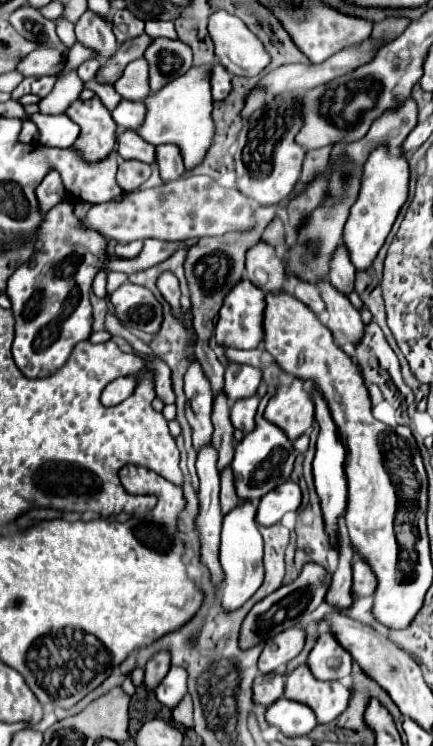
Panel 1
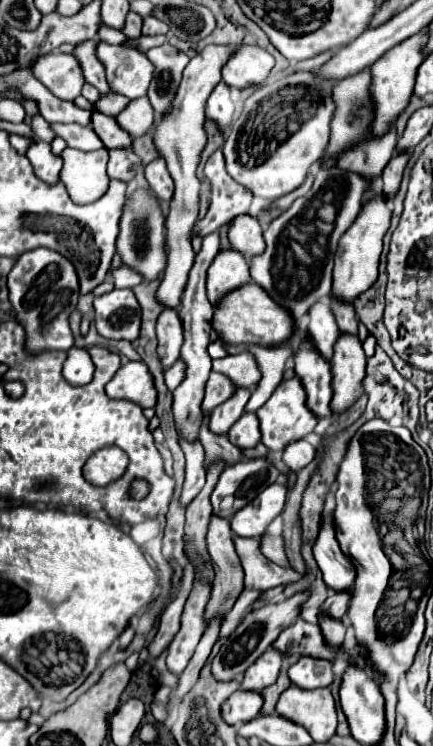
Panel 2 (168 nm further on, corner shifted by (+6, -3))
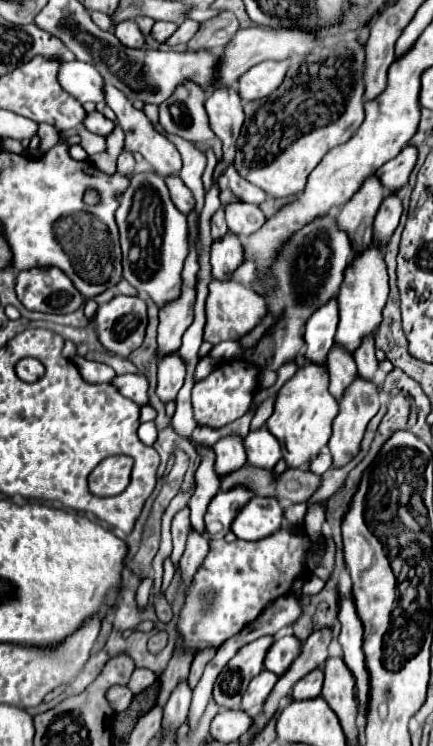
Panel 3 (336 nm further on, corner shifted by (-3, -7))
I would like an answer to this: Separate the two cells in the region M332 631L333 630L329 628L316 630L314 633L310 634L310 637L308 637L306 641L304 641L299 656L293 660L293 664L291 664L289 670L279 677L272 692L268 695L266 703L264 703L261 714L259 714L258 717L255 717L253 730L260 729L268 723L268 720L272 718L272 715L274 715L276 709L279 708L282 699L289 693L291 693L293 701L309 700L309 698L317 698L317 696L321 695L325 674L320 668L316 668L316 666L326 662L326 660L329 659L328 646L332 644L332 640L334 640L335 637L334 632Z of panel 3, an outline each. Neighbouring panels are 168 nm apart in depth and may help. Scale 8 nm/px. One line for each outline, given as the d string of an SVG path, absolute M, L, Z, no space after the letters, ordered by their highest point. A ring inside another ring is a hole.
M329 628L316 630L304 641L299 656L293 660L289 670L279 677L272 692L268 695L266 703L264 703L261 714L255 717L253 730L260 729L268 723L276 709L279 708L282 699L291 693L294 684L298 680L301 680L303 676L315 670L318 664L322 664L329 659L328 646L332 644L332 640L335 637L332 631Z
M315 668L312 672L298 680L291 691L293 701L309 700L321 695L325 674L320 668Z

